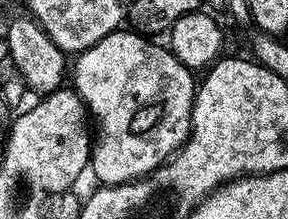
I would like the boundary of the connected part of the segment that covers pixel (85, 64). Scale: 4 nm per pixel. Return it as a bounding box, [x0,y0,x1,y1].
[71,28,195,186]

